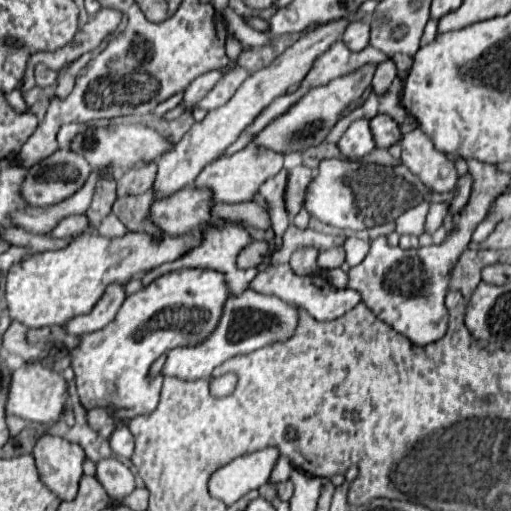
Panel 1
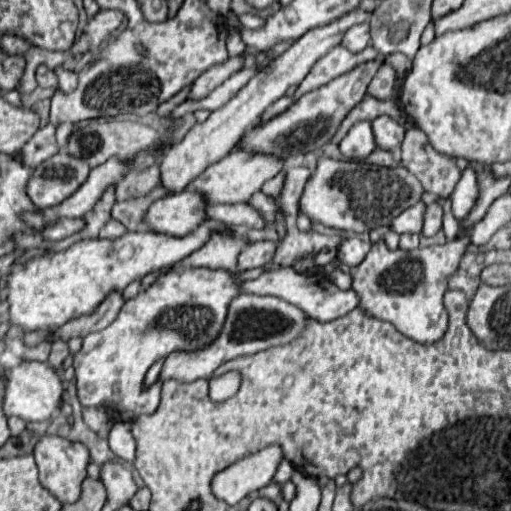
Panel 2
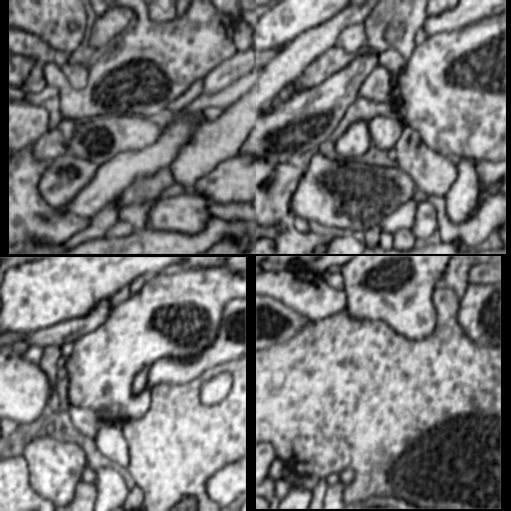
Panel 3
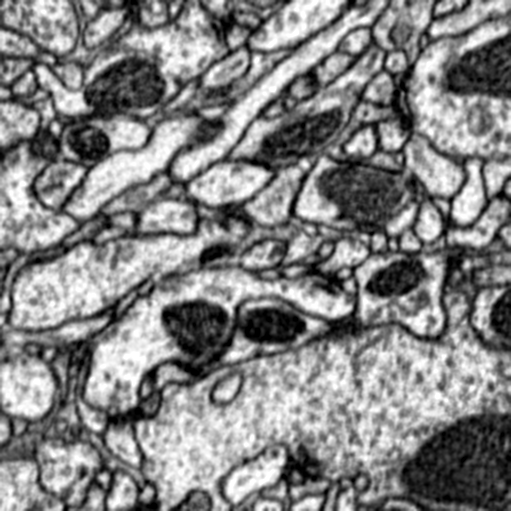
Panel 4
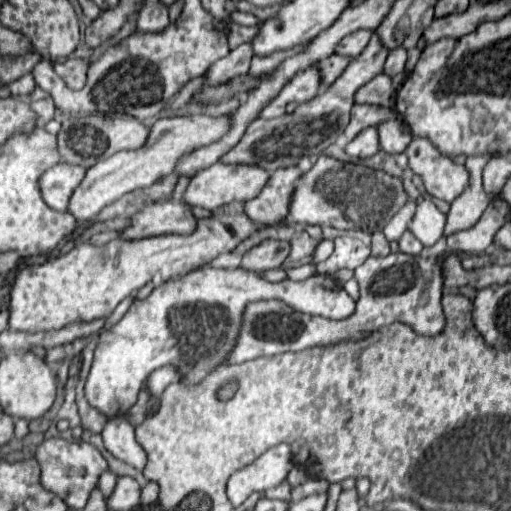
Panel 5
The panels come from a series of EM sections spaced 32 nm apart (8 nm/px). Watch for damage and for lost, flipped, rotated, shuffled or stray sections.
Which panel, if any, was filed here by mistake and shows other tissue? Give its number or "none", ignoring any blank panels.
none

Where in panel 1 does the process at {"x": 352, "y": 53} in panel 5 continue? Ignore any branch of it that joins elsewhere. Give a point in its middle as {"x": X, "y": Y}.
{"x": 357, "y": 37}

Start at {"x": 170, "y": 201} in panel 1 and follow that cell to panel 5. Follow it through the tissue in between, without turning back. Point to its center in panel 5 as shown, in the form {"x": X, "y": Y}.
{"x": 164, "y": 217}

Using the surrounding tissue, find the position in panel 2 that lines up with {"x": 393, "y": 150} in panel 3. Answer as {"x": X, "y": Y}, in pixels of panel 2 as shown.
{"x": 398, "y": 152}

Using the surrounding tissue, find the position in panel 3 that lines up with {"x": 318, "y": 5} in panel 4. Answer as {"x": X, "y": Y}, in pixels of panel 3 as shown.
{"x": 313, "y": 3}

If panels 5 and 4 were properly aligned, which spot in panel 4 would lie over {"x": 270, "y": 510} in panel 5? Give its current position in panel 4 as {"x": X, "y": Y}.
{"x": 270, "y": 510}

